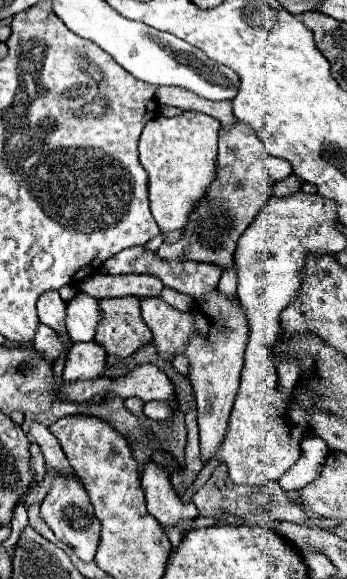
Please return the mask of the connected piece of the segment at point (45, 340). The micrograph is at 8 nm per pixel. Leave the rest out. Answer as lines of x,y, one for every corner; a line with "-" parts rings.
39,324
37,334
33,338
33,348
49,364
55,364
55,360
59,360
65,354
65,342
59,338
55,330
51,330
45,324

